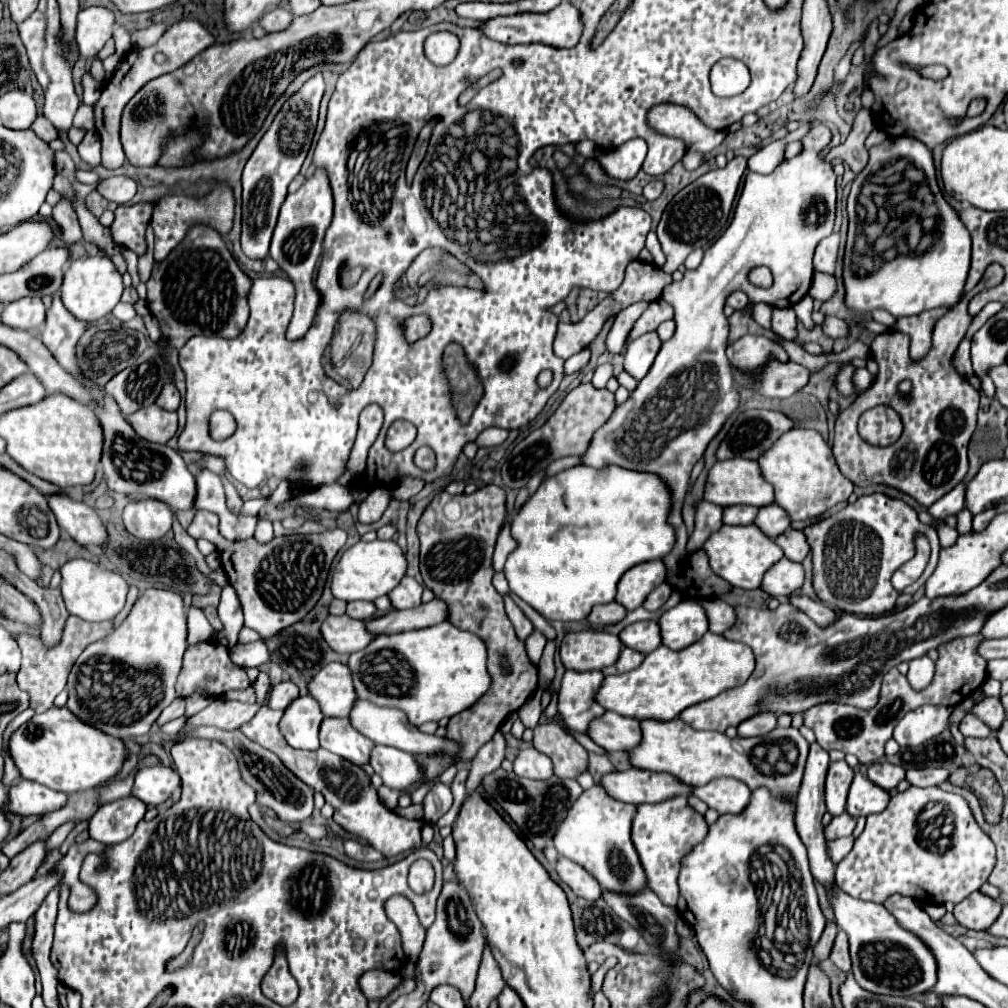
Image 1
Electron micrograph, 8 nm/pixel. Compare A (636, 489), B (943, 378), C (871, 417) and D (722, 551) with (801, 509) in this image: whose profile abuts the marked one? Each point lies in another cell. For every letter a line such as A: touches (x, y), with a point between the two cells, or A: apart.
A: apart
B: touches (839, 467)
C: apart
D: apart

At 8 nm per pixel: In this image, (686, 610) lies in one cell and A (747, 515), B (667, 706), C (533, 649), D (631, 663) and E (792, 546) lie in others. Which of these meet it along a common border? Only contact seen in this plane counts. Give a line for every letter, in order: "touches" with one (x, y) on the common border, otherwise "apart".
A: apart
B: touches (683, 647)
C: apart
D: apart
E: apart

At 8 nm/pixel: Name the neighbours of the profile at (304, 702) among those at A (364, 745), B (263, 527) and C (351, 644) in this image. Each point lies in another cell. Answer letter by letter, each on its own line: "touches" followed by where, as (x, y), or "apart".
A: touches (319, 731)
B: apart
C: apart

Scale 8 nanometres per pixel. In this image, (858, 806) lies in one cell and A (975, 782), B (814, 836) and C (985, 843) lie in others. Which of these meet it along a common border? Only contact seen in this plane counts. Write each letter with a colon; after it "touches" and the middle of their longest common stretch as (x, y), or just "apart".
A: apart
B: apart
C: touches (881, 811)

